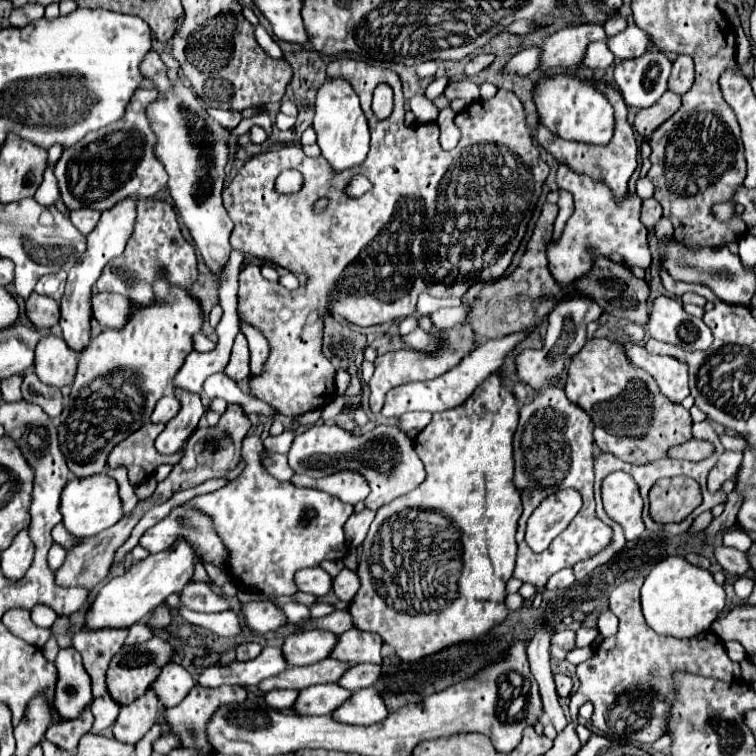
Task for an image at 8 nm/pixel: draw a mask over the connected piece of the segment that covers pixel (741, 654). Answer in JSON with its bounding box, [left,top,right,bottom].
[726,641,746,663]

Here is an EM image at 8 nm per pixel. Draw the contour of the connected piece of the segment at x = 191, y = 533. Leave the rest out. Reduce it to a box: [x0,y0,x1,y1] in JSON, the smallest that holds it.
[140,507,226,567]

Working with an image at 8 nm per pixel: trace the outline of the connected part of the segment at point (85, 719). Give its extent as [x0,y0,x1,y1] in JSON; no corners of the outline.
[46,707,94,755]

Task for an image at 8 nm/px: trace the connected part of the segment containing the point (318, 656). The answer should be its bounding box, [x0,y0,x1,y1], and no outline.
[282,629,338,665]

